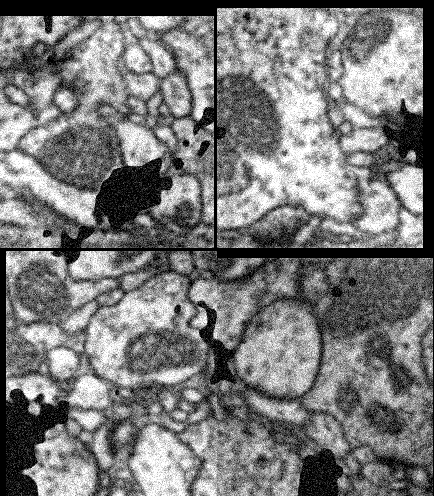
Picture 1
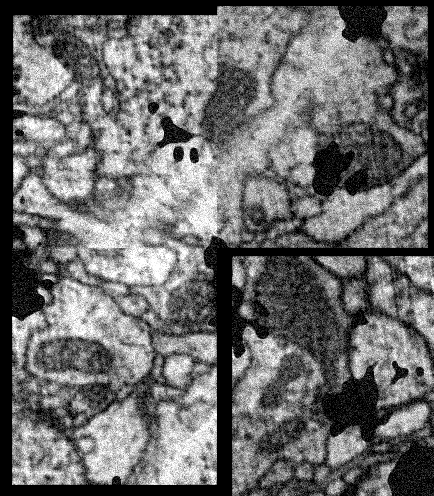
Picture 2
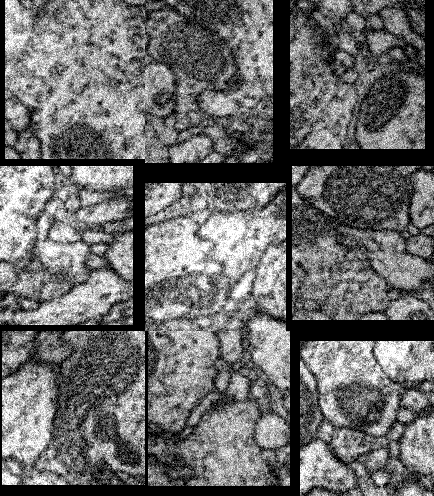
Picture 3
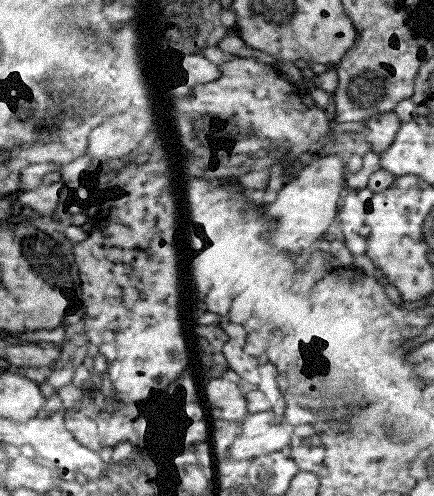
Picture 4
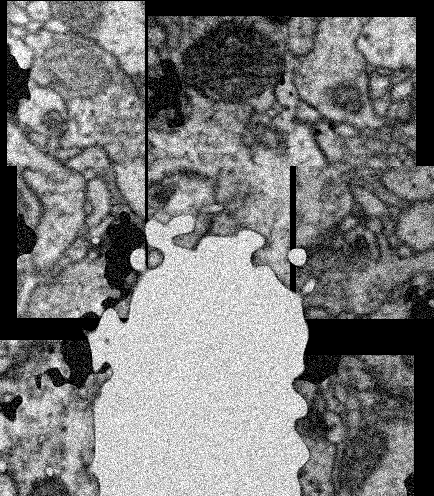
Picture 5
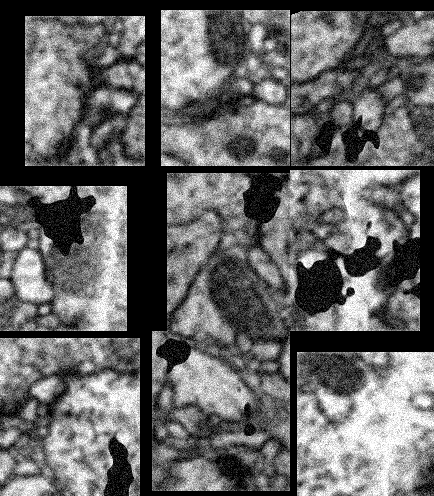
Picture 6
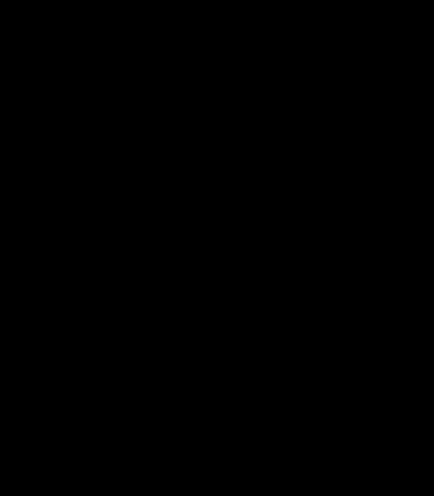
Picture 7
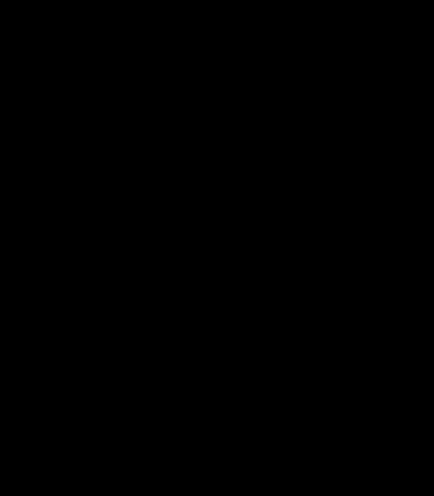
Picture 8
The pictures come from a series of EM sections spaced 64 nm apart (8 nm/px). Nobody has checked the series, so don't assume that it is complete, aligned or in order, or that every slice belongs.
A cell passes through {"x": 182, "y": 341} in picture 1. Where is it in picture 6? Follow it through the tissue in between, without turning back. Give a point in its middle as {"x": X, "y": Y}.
{"x": 218, "y": 178}

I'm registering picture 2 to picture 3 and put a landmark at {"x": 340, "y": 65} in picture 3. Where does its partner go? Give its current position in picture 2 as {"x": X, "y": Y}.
{"x": 118, "y": 22}

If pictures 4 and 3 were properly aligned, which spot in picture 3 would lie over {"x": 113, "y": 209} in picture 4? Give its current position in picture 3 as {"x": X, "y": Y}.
{"x": 318, "y": 52}

